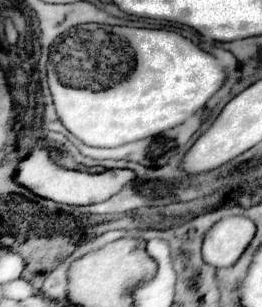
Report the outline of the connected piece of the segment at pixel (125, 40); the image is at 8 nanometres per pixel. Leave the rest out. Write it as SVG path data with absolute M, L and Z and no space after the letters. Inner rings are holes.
M95 23L79 25L57 37L49 49L47 61L47 83L59 121L71 135L91 147L119 147L131 141L155 137L171 127L177 127L197 109L203 109L223 81L225 73L215 57L201 51L179 33L163 29L109 27ZM109 53L117 57L117 63L123 69L125 61L129 61L133 69L129 69L129 77L125 77L125 81L117 81L117 85L109 85L109 89L105 89L105 61L109 61ZM141 57L145 57L145 93L141 93L141 81L137 81L137 61L141 61Z

